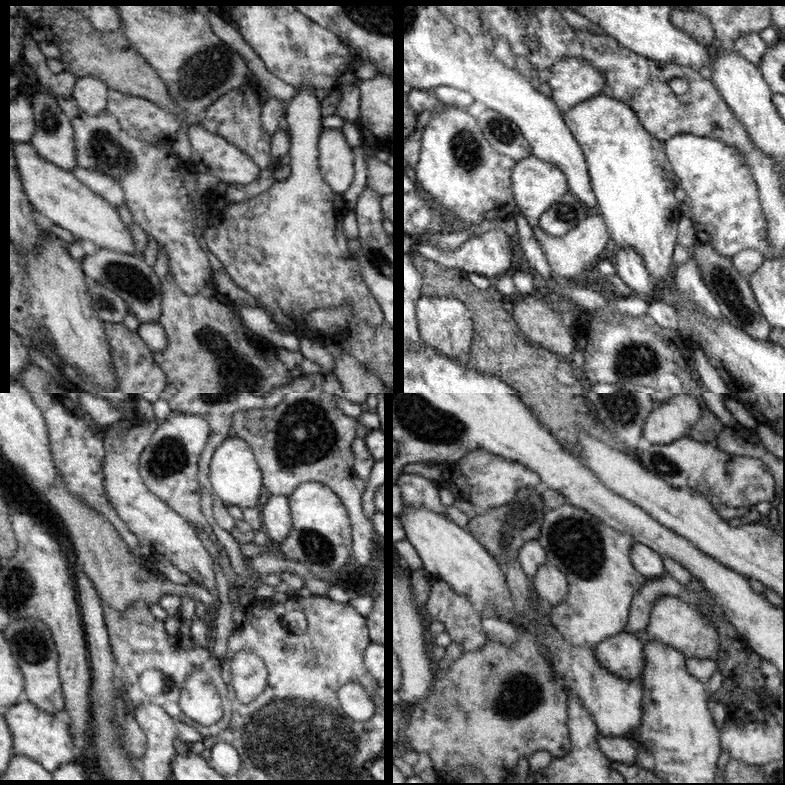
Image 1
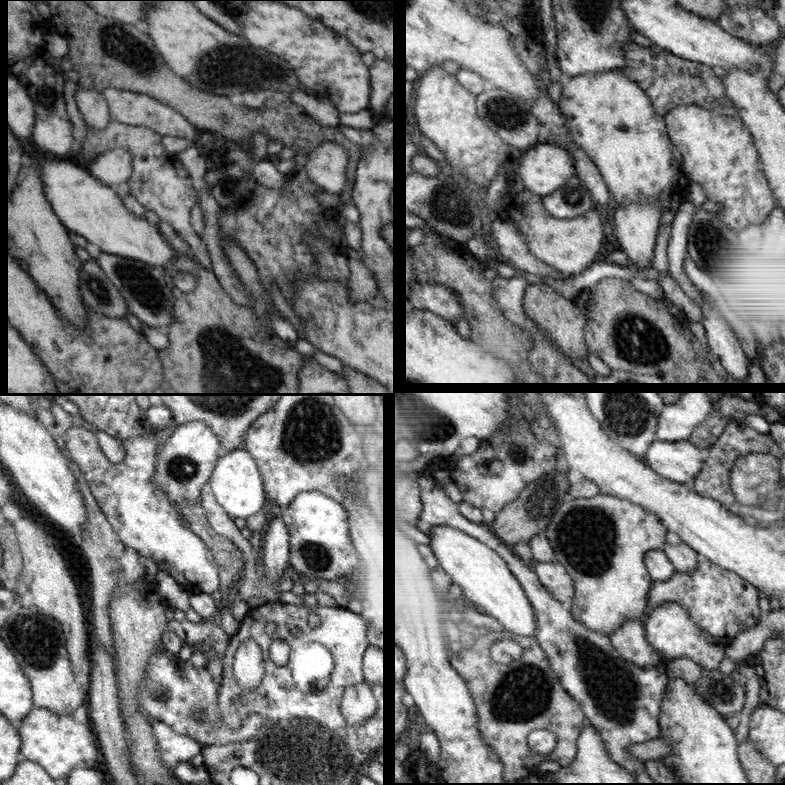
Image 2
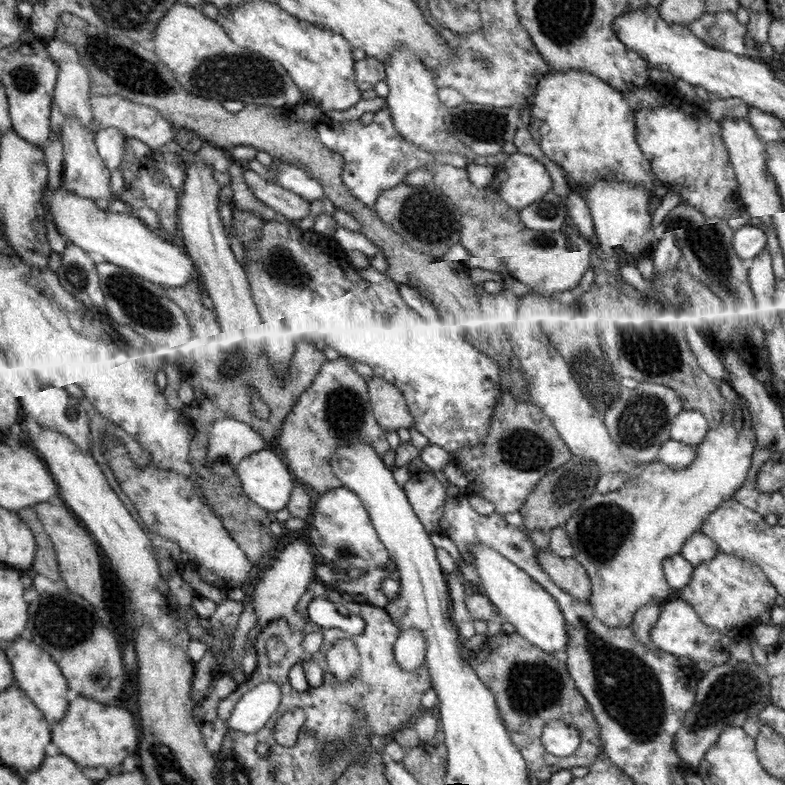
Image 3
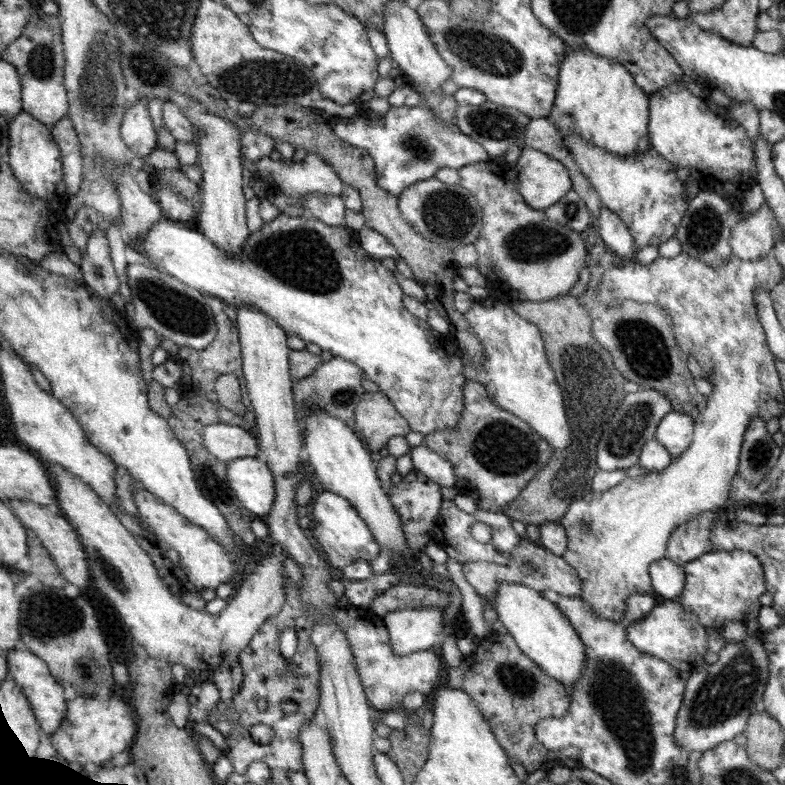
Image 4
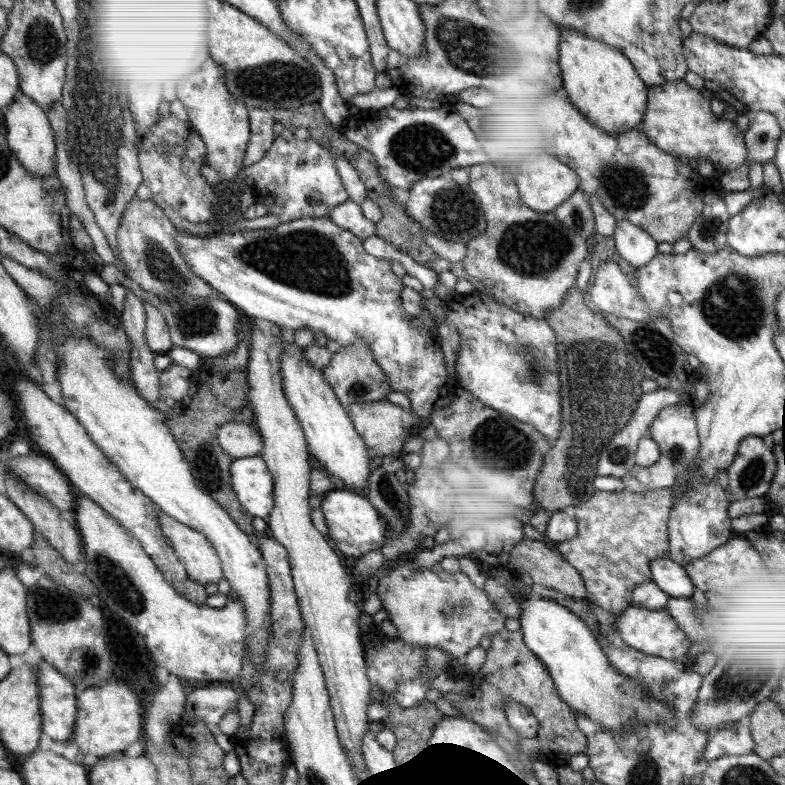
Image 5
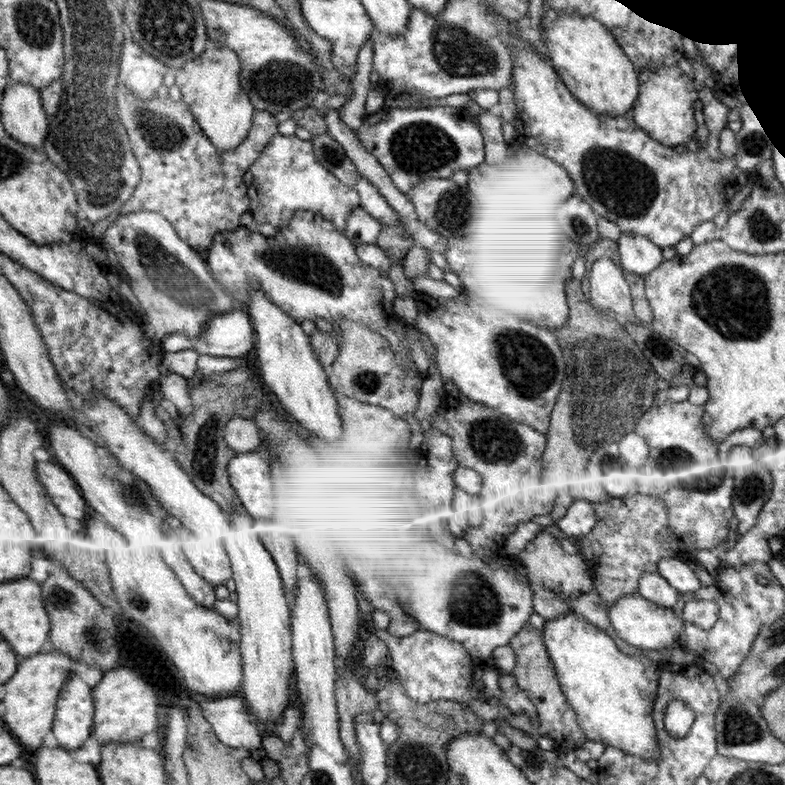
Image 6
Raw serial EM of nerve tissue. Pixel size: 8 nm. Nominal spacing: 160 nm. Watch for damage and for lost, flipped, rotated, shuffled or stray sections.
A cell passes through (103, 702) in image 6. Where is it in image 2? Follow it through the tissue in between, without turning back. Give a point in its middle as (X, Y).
(58, 742)

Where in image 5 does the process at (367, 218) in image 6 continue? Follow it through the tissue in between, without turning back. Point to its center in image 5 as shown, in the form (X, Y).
(350, 215)

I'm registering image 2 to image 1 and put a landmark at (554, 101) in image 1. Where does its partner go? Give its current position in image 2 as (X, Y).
(556, 85)

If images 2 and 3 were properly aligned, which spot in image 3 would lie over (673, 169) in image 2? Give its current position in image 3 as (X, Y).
(645, 182)

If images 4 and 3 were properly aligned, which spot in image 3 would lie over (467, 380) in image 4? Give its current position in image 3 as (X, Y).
(482, 377)

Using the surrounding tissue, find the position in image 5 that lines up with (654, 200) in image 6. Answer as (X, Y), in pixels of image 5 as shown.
(660, 199)

